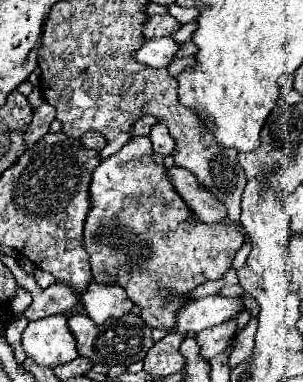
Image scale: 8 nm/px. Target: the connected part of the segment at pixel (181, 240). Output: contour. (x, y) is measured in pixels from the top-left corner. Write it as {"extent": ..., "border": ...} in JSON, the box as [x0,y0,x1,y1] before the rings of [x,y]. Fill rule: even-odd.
{"extent":[84,136,244,330],"border":[[[148,136],[132,138],[120,152],[100,162],[94,170],[90,200],[92,210],[84,224],[84,248],[90,254],[92,274],[98,282],[116,282],[122,286],[130,300],[140,306],[140,316],[150,328],[174,330],[176,314],[188,302],[186,294],[208,280],[220,280],[230,270],[236,252],[244,244],[242,232],[226,222],[212,226],[196,222],[194,212],[176,194],[162,156],[152,152]],[[160,290],[168,290],[168,294],[160,296]]]}

